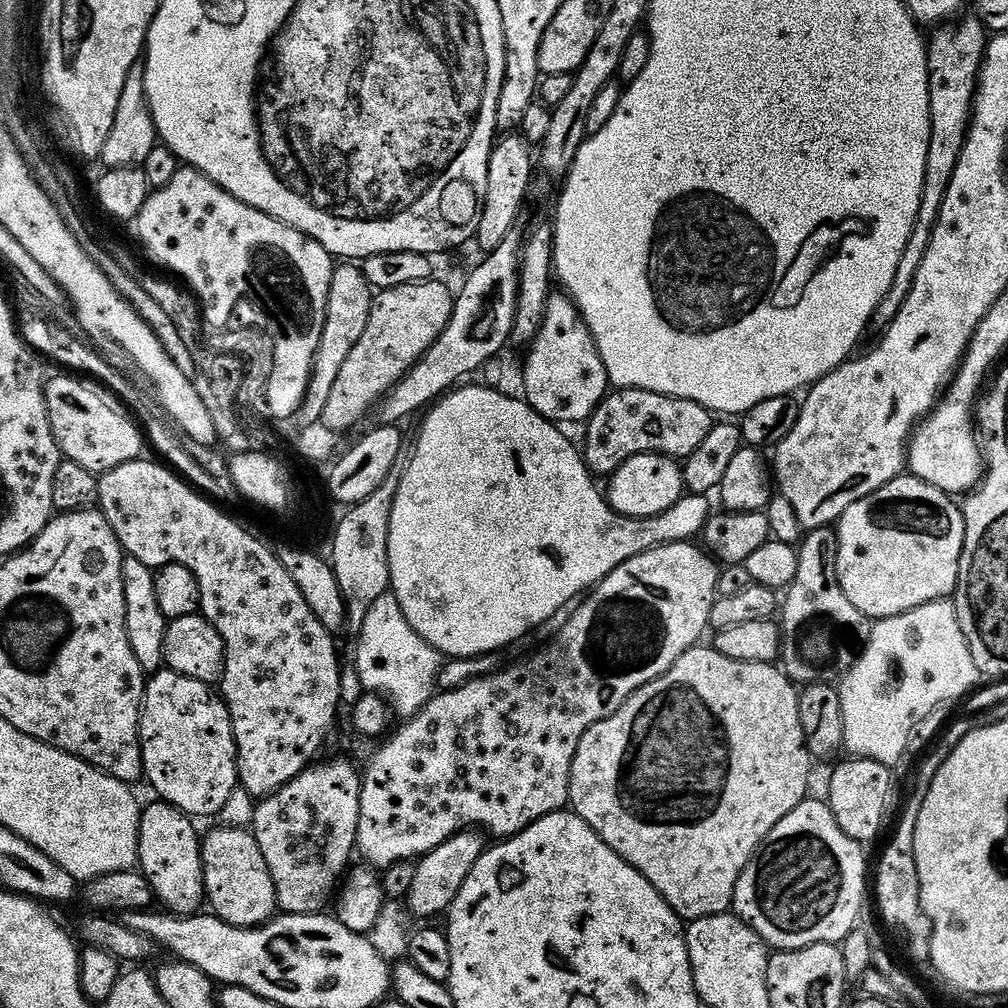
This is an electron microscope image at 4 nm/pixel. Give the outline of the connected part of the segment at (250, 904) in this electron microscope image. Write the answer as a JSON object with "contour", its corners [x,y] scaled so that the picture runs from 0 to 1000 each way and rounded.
{"contour":[[[217,819],[201,826],[198,834],[198,850],[200,851],[200,875],[204,897],[209,908],[223,913],[237,921],[253,921],[263,917],[275,908],[274,884],[272,871],[268,871],[268,859],[264,859],[264,851],[260,851],[260,843],[250,830],[249,824],[242,819]]]}

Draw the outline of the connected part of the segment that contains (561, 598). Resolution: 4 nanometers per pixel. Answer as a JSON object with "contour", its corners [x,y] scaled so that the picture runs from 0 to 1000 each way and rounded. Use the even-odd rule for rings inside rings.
{"contour":[[[463,381],[441,389],[420,410],[422,413],[417,421],[417,430],[412,430],[411,433],[413,441],[409,457],[407,462],[403,462],[403,470],[399,470],[399,478],[395,478],[395,490],[387,506],[385,531],[387,585],[392,589],[399,609],[403,609],[403,617],[407,617],[413,628],[423,637],[427,637],[427,641],[431,641],[434,647],[444,653],[491,648],[493,646],[491,643],[500,643],[503,639],[510,638],[515,631],[522,630],[531,619],[546,614],[563,595],[570,596],[576,588],[586,584],[587,580],[592,579],[601,569],[605,569],[609,562],[621,558],[621,554],[625,554],[628,550],[637,550],[655,540],[664,540],[670,536],[686,537],[695,531],[698,519],[704,511],[701,491],[677,490],[673,498],[669,498],[669,502],[648,512],[616,512],[603,501],[600,489],[596,485],[595,488],[591,485],[592,477],[588,469],[579,461],[576,445],[572,441],[570,444],[555,429],[557,426],[549,418],[531,409],[524,398],[515,392],[503,393],[492,385]]]}

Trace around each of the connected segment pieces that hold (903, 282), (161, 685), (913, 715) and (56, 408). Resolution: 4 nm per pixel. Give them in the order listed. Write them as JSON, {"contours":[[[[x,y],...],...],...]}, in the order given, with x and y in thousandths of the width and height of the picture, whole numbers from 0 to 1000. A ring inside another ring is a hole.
{"contours":[[[[961,14],[957,20],[951,20],[926,27],[925,37],[922,35],[919,40],[923,93],[923,145],[919,145],[915,196],[911,200],[911,212],[907,212],[907,224],[903,224],[903,236],[899,236],[899,248],[895,248],[895,256],[891,256],[891,268],[887,268],[887,276],[879,292],[865,310],[866,322],[876,323],[885,318],[891,304],[895,302],[907,280],[911,260],[915,260],[915,252],[919,252],[923,232],[927,228],[927,220],[931,216],[938,185],[942,181],[942,173],[946,173],[950,153],[954,153],[954,141],[960,132],[960,120],[964,117],[964,98],[968,92],[968,78],[972,76],[972,63],[976,60],[978,29],[967,15]]],[[[166,661],[150,668],[143,680],[143,695],[139,697],[139,751],[143,761],[142,773],[147,773],[154,789],[191,812],[213,811],[236,780],[234,737],[225,698],[207,680],[172,667]]],[[[943,594],[924,595],[890,611],[870,614],[865,619],[857,644],[831,676],[837,721],[836,741],[842,742],[845,750],[858,750],[882,760],[888,759],[888,754],[901,738],[905,721],[916,710],[923,709],[932,698],[948,694],[955,687],[962,686],[968,674],[970,668],[966,653],[962,653],[962,645],[950,621],[948,602]]],[[[49,372],[44,379],[50,427],[54,431],[56,441],[60,443],[61,453],[77,458],[77,462],[85,462],[85,466],[96,470],[126,456],[136,455],[140,451],[139,437],[141,440],[141,429],[136,418],[134,421],[121,406],[114,405],[98,384],[90,380],[82,381],[79,378],[82,376],[74,372],[63,372],[67,373]]]]}

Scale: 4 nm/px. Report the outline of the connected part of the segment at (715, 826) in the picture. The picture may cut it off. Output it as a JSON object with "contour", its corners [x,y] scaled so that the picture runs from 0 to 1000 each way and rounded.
{"contour":[[[704,641],[694,642],[682,643],[656,671],[629,685],[629,688],[625,688],[625,692],[621,692],[621,696],[617,696],[609,708],[583,721],[573,736],[573,744],[569,744],[563,777],[566,805],[592,825],[601,839],[610,843],[622,857],[632,861],[679,915],[723,904],[728,879],[736,863],[750,848],[750,842],[757,837],[760,827],[764,827],[768,815],[784,808],[784,804],[788,804],[788,800],[792,800],[792,796],[803,789],[802,765],[808,761],[808,755],[798,738],[796,716],[792,716],[792,683],[782,674],[782,670],[766,657],[720,653],[720,649],[712,649],[712,645]]]}

